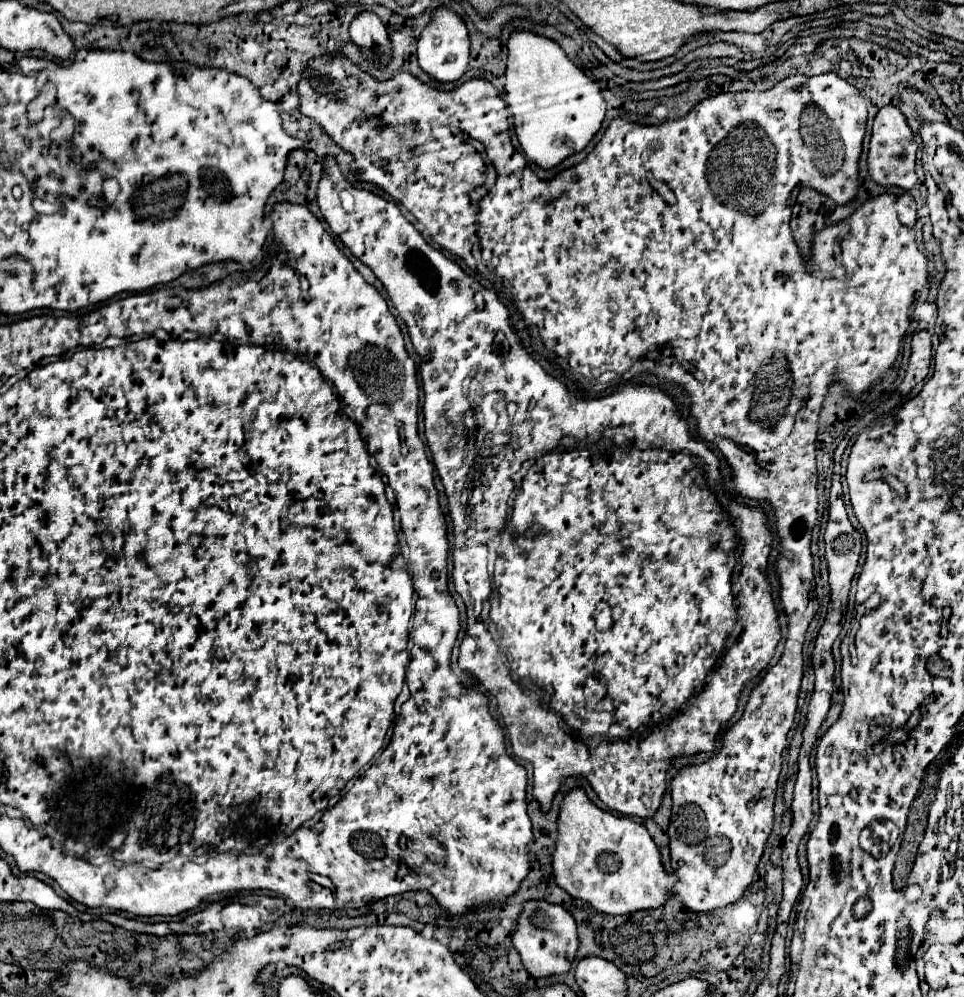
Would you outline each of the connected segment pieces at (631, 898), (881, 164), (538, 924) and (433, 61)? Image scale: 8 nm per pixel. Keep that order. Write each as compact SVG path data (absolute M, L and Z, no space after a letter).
M573 789L561 803L557 829L555 881L571 897L591 903L601 913L627 915L659 909L673 895L677 877L665 871L659 847L643 823L601 811L587 799L583 789Z
M893 105L881 107L873 121L873 135L871 135L871 145L869 145L871 179L883 187L913 189L917 185L915 153L917 153L917 143L913 141L913 131L909 129L905 115Z
M529 901L525 903L525 909L517 921L517 931L513 933L513 945L519 951L525 969L533 977L551 977L567 973L579 949L577 923L573 915L559 905L551 905L545 901Z
M445 7L437 9L433 13L431 23L423 29L423 35L419 39L417 57L419 57L419 67L431 79L441 81L441 83L459 81L463 77L463 73L467 71L467 63L469 63L469 35L467 35L465 23L453 11L449 11Z

